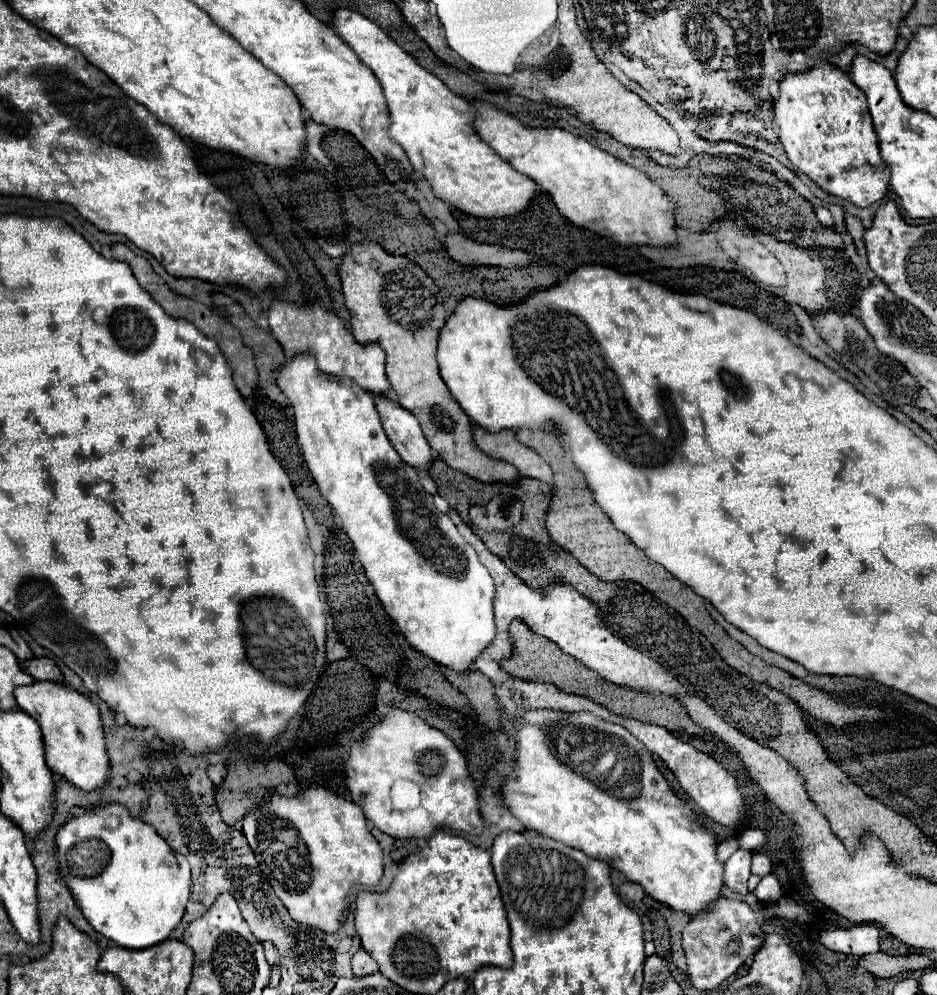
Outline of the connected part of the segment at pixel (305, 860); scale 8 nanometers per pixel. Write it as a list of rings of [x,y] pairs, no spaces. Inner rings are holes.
[[[310,784],[300,790],[300,796],[270,796],[260,808],[254,808],[242,820],[242,832],[256,854],[262,874],[268,878],[272,890],[288,908],[292,920],[318,928],[324,932],[336,932],[348,910],[348,896],[358,888],[376,886],[382,878],[382,850],[376,838],[366,826],[366,816],[360,806],[344,796],[320,788],[320,784]]]

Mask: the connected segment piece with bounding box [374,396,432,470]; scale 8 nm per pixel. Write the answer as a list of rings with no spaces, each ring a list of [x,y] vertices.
[[[374,396],[374,406],[382,420],[384,432],[400,458],[410,466],[428,470],[432,450],[412,412],[402,408],[392,396]]]

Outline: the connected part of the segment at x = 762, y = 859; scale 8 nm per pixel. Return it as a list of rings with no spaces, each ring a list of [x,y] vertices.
[[[766,854],[752,856],[752,874],[758,874],[758,876],[770,874],[770,858]]]

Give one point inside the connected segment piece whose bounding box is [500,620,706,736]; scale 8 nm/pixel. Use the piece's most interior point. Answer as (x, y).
(534, 657)

